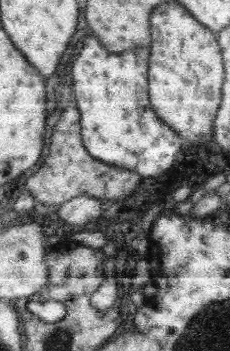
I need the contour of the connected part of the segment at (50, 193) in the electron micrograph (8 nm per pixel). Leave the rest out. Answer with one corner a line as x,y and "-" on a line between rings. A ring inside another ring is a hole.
72,100
72,104
66,108
66,112
56,122
50,138
50,153
44,160
44,165
26,182
26,188
38,204
58,207
80,195
93,196
104,201
110,200
110,202
124,200
126,196
132,194
132,190
136,190
136,186
140,182
137,172
122,170
122,168
100,162
99,159
86,152
82,146
82,138
80,138
78,118
80,118
80,114
78,114
76,102

